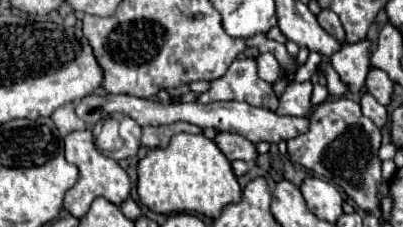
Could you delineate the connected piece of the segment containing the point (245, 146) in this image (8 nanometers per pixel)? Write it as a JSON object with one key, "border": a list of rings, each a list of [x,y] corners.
{"border":[[[221,132],[215,136],[213,140],[217,144],[217,148],[221,148],[221,152],[227,156],[227,160],[245,160],[251,162],[257,156],[255,144],[245,140],[245,136],[241,134],[229,134],[229,132]]]}

